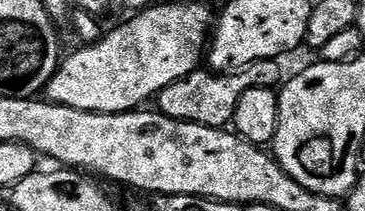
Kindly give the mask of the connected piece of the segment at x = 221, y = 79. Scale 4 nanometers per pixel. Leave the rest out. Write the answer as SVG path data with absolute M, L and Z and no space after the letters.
M261 60L253 62L251 66L237 69L235 72L209 72L201 68L195 74L170 84L160 93L158 96L159 113L183 122L217 128L227 127L235 119L236 105L246 91L254 89L255 86L272 88L277 85L276 81L277 83L281 81L280 70L276 66L279 65L275 61Z

